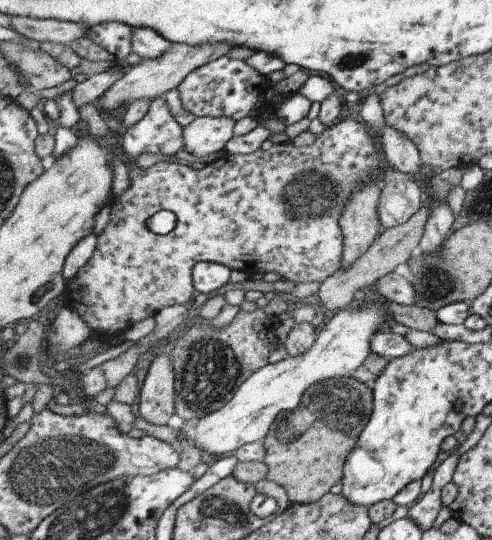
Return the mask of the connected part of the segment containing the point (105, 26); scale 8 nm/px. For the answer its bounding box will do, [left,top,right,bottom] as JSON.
[86,22,133,60]

